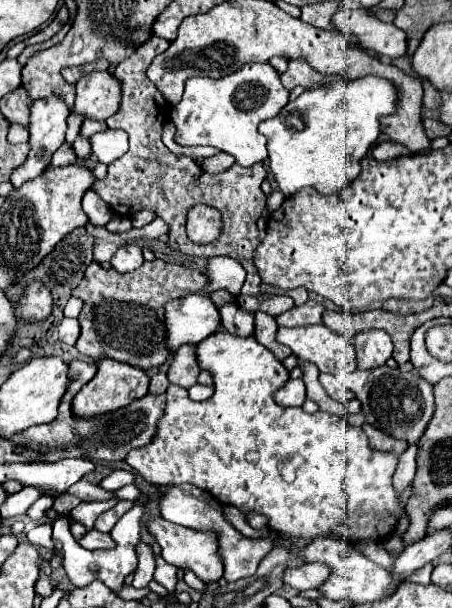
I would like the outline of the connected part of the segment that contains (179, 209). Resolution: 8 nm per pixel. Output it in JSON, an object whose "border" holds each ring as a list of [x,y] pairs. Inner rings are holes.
{"border":[[[151,35],[127,61],[115,67],[115,77],[119,77],[121,83],[121,105],[119,111],[105,123],[113,129],[123,129],[129,133],[129,151],[107,167],[107,177],[103,181],[95,181],[93,189],[119,215],[127,217],[133,215],[137,209],[149,209],[155,215],[159,215],[169,225],[167,245],[175,251],[179,249],[181,253],[195,257],[227,255],[239,261],[247,271],[247,281],[241,289],[243,295],[261,295],[261,293],[277,295],[283,289],[263,283],[253,263],[253,253],[265,237],[265,233],[257,229],[257,219],[261,217],[267,201],[267,195],[261,191],[261,183],[267,177],[265,163],[261,161],[251,167],[241,167],[235,163],[233,167],[229,167],[219,175],[209,175],[199,167],[197,161],[173,155],[161,141],[163,125],[169,119],[171,105],[147,77],[147,67],[151,65],[153,57],[163,53],[167,47],[169,43],[165,39]],[[195,203],[215,205],[223,213],[223,233],[219,241],[211,245],[197,245],[187,237],[185,215],[187,209]]]}

